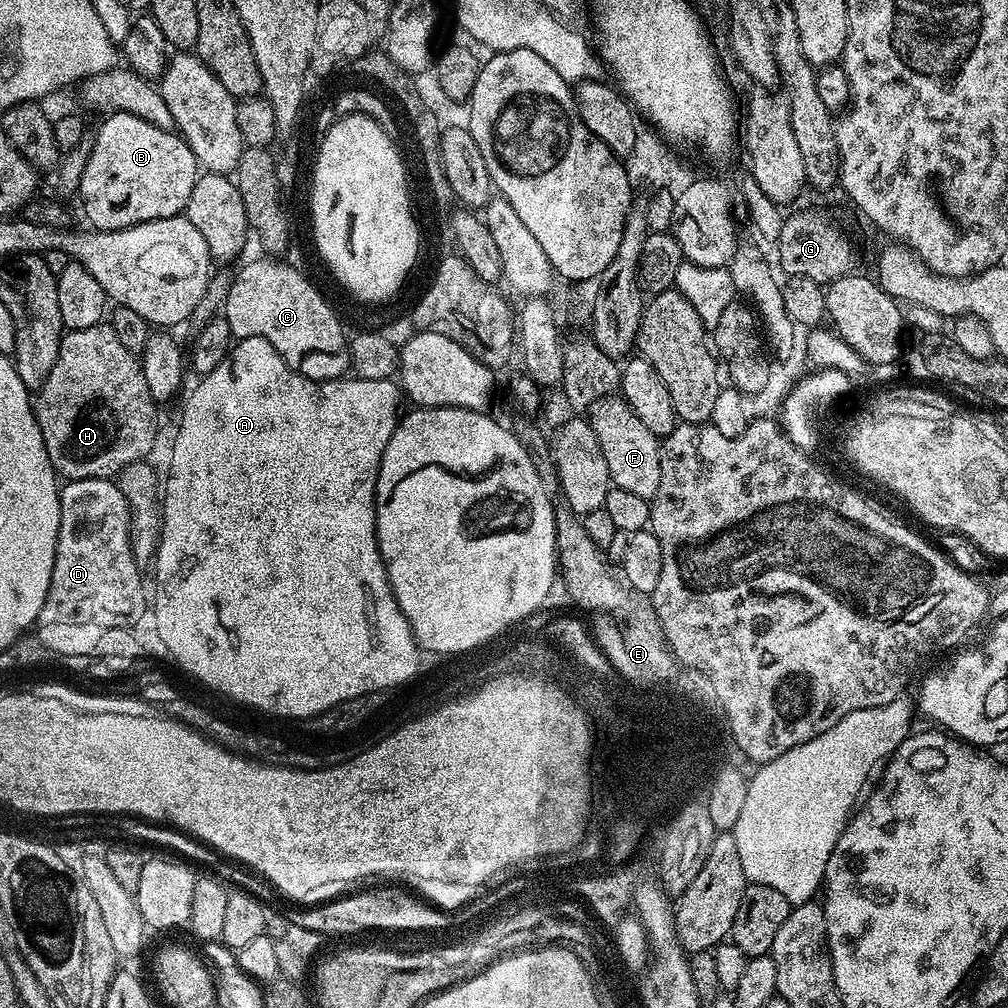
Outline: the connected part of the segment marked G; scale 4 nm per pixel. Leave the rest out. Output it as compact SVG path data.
M796 212L793 216L789 215L780 231L778 247L780 247L779 267L784 267L789 277L801 276L812 279L818 285L827 286L833 280L847 276L855 269L852 267L856 264L856 248L848 241L847 234L838 225L831 224L826 217L819 216L816 212Z

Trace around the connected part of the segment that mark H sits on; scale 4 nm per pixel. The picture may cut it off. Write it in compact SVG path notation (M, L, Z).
M101 322L94 326L86 326L86 330L65 331L60 338L60 349L58 358L46 378L46 382L41 384L34 396L34 411L36 421L42 430L42 438L46 442L46 454L50 458L53 468L65 481L85 480L86 478L112 478L119 474L128 464L133 464L135 460L145 459L148 451L156 444L156 408L157 401L152 399L150 386L146 386L146 374L142 370L137 353L126 350L122 342L118 342L118 334L114 334L111 323Z

